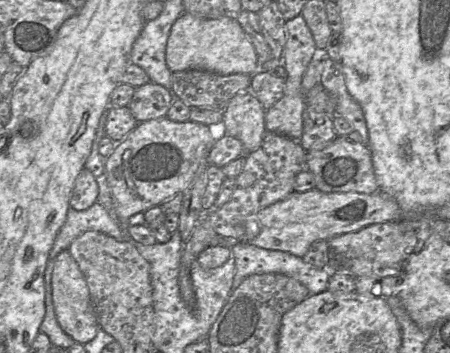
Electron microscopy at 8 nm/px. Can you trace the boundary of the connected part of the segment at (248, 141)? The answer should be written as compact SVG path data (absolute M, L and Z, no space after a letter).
M250 91L235 95L223 111L222 130L224 134L239 139L245 154L257 150L267 132L266 110Z

